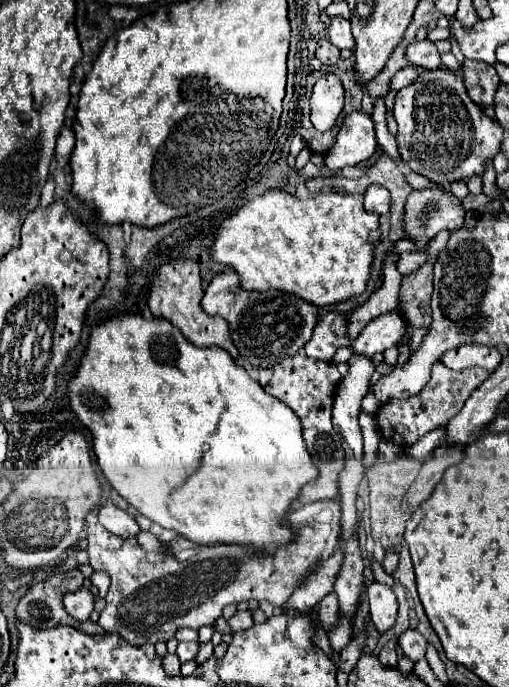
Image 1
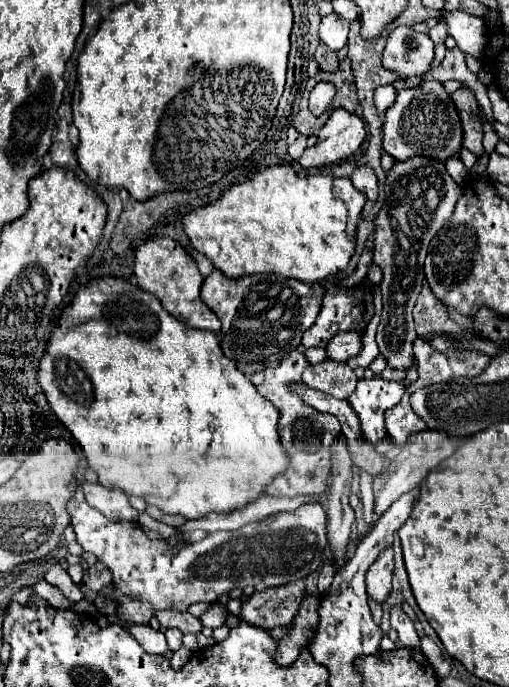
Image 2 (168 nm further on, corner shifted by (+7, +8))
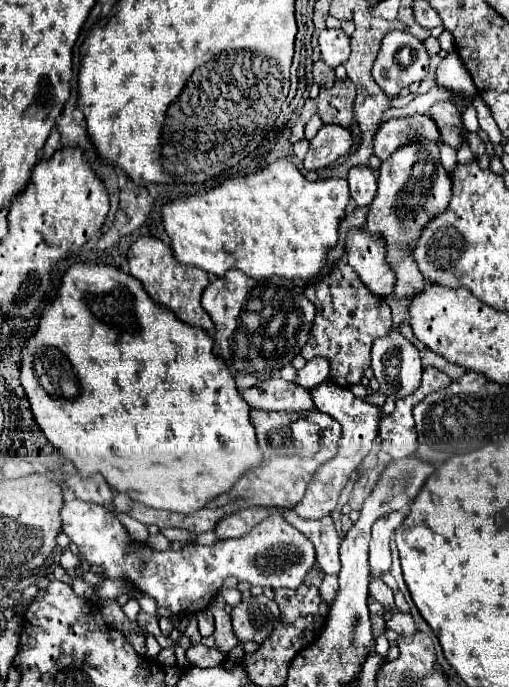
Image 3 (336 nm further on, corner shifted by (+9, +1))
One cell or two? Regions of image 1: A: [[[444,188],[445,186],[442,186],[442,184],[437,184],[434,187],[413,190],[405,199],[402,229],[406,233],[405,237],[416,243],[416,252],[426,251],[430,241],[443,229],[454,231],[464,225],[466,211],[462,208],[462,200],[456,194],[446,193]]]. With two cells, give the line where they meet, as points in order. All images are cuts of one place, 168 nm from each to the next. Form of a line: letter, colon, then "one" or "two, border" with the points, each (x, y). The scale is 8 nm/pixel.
A: one

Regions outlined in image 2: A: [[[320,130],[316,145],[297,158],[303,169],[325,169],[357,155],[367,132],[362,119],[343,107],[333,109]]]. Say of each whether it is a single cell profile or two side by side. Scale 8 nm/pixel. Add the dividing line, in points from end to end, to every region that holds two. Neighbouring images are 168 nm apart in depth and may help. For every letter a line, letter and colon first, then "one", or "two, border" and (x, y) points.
A: one

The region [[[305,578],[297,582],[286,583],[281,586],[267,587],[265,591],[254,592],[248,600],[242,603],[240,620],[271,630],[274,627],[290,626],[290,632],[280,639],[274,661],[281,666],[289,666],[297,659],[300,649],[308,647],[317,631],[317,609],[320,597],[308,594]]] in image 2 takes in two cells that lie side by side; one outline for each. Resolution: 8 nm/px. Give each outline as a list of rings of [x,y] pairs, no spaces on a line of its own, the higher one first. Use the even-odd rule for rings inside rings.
[[[304,578],[254,592],[242,603],[240,620],[268,630],[281,625],[290,626],[307,594],[305,586]]]
[[[306,594],[297,615],[290,624],[290,632],[280,639],[274,661],[281,666],[289,666],[297,659],[300,649],[308,647],[317,631],[317,609],[320,597]]]

